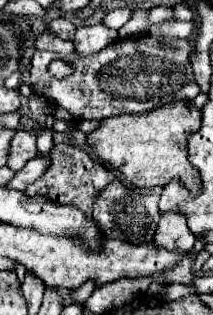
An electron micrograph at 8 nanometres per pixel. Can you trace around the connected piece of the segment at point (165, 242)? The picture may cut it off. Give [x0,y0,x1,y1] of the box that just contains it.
[153,213,195,251]

